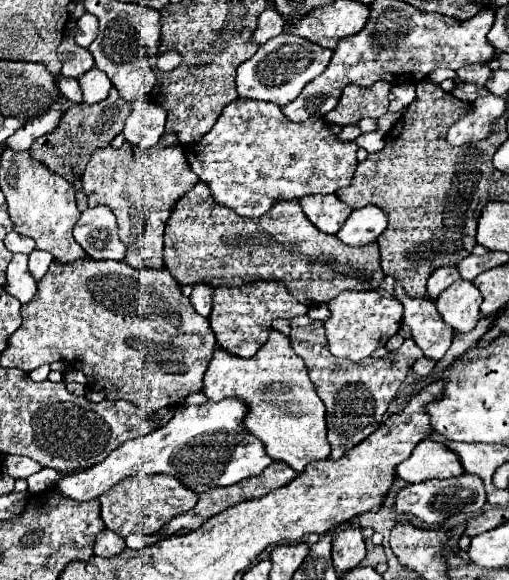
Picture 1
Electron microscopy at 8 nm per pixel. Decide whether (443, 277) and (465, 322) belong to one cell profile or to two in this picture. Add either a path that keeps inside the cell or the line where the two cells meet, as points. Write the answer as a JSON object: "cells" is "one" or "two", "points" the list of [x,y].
{"cells":"two","points":[[435,303],[438,296],[441,296],[448,286],[451,286],[456,280],[460,279]]}

